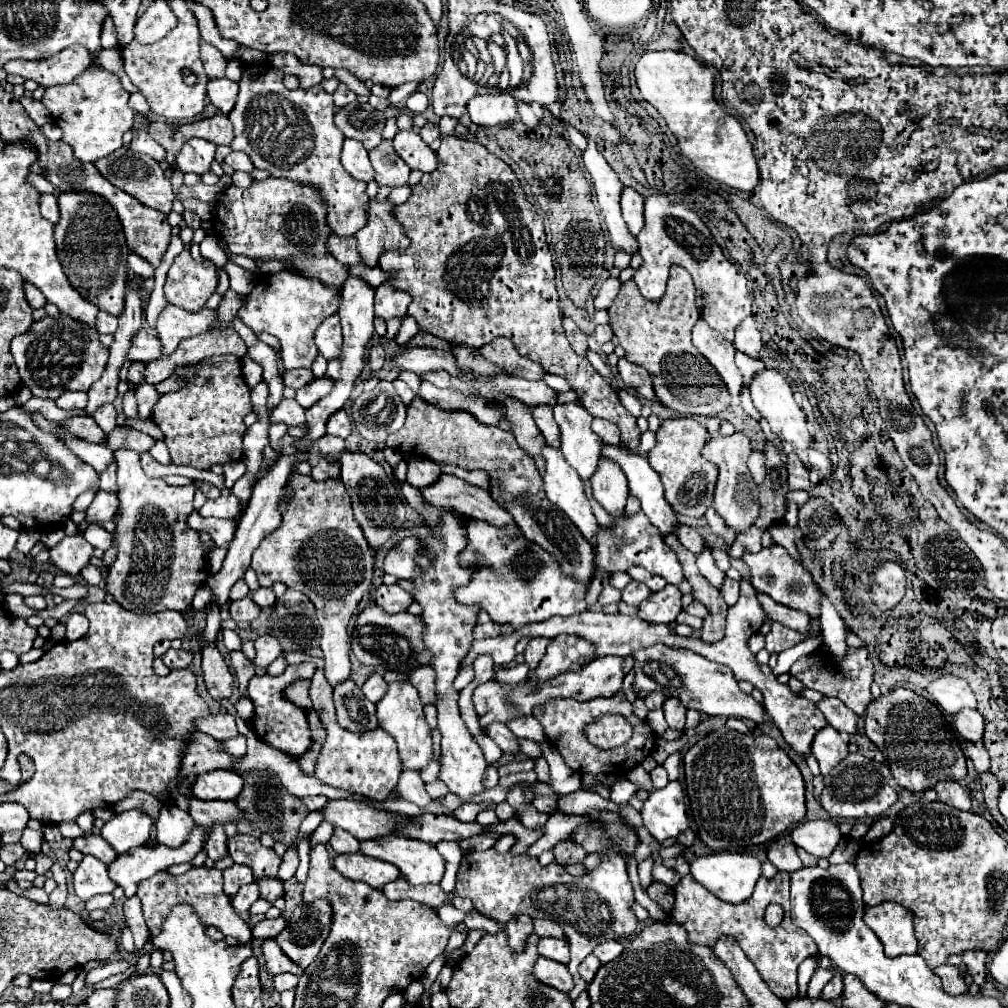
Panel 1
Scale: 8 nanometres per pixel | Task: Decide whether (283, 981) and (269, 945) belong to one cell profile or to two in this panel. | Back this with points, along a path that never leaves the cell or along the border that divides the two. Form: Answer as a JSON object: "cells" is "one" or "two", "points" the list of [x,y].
{"cells":"two","points":[[274,976],[284,972],[291,972],[295,975],[300,976]]}

